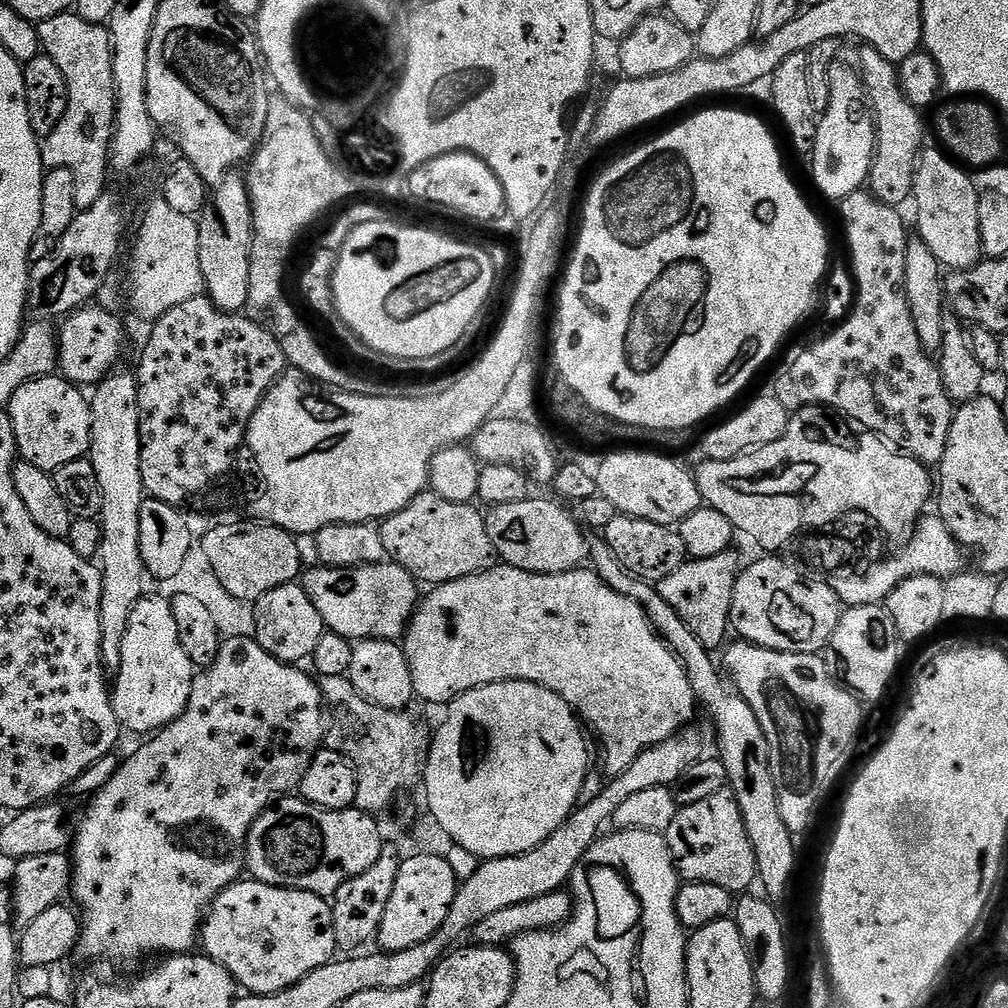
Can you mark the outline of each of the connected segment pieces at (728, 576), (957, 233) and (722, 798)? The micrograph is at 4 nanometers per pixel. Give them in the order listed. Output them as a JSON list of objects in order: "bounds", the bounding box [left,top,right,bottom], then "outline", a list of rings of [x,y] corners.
[{"bounds":[658,550,742,650],"outline":[[[729,550],[722,554],[714,554],[714,558],[701,560],[687,559],[674,574],[666,574],[658,582],[662,598],[682,614],[682,622],[698,634],[698,642],[710,650],[723,649],[730,636],[730,606],[734,602],[734,586],[736,577],[741,571],[742,563],[735,556],[735,551]]]},{"bounds":[912,149,982,271],"outline":[[[925,149],[917,164],[912,203],[916,206],[916,232],[940,264],[951,271],[976,268],[982,262],[978,202],[980,193],[971,175],[941,149]]]},{"bounds":[666,791,757,894],"outline":[[[731,791],[683,805],[666,831],[666,839],[676,870],[685,881],[722,886],[733,894],[747,893],[748,887],[757,883],[756,855],[742,822],[742,810],[738,810]]]}]

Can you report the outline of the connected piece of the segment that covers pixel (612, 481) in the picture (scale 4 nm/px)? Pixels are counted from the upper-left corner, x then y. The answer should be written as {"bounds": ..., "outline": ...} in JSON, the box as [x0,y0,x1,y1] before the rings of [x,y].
{"bounds":[596,450,702,526],"outline":[[[624,450],[628,452],[612,452],[603,457],[601,462],[601,470],[596,477],[596,490],[597,493],[602,497],[608,499],[610,502],[614,502],[614,506],[616,507],[617,513],[626,515],[626,516],[633,516],[634,518],[642,518],[646,522],[658,522],[659,524],[666,524],[669,526],[678,526],[680,525],[683,520],[686,519],[687,516],[690,514],[694,514],[694,510],[698,510],[702,507],[702,499],[700,497],[699,488],[696,485],[696,478],[695,475],[691,471],[684,469],[682,465],[679,464],[676,460],[671,460],[671,455],[668,454],[661,454],[659,451],[656,450]]]}

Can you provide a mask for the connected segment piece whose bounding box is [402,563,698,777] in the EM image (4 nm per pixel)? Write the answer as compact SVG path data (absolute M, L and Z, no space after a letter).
M501 563L485 572L458 578L454 582L435 585L429 592L432 593L429 596L427 593L421 599L416 613L408 623L408 631L402 637L402 647L410 662L410 678L414 678L414 690L419 699L444 706L461 696L463 692L469 692L483 684L493 684L503 680L525 680L534 682L538 686L546 686L546 690L554 690L554 694L558 694L558 698L565 700L591 731L593 728L600 735L605 752L603 771L609 777L622 774L622 770L626 770L626 766L630 766L630 762L634 762L634 758L638 758L638 754L666 742L666 738L689 727L697 719L698 701L694 690L690 690L690 678L686 678L684 663L668 649L668 643L654 630L650 618L646 618L642 606L638 606L636 600L625 598L623 594L610 590L610 586L606 586L606 582L602 582L602 578L598 578L598 574L587 567L581 566L562 574L539 576L533 572L518 570L506 563Z

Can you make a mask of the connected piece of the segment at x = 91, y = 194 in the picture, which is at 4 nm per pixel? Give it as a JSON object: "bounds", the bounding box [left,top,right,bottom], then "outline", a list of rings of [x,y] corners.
{"bounds":[38,10,116,210],"outline":[[[72,10],[39,21],[38,27],[41,49],[62,70],[62,78],[68,83],[66,118],[43,141],[40,153],[45,169],[68,168],[74,174],[76,207],[83,210],[94,206],[109,187],[112,132],[116,129],[112,34],[105,25],[86,22]]]}

